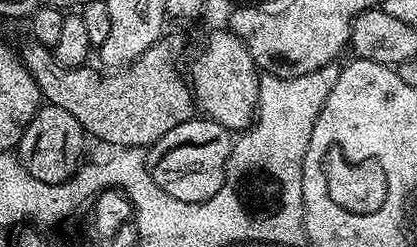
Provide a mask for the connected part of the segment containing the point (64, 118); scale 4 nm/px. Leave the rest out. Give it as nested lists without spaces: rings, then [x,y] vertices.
[[[40,105],[19,141],[19,163],[25,168],[25,172],[29,172],[29,176],[37,176],[37,180],[45,180],[45,184],[68,182],[84,161],[83,138],[85,139],[85,131],[77,116],[65,112],[65,108]]]

